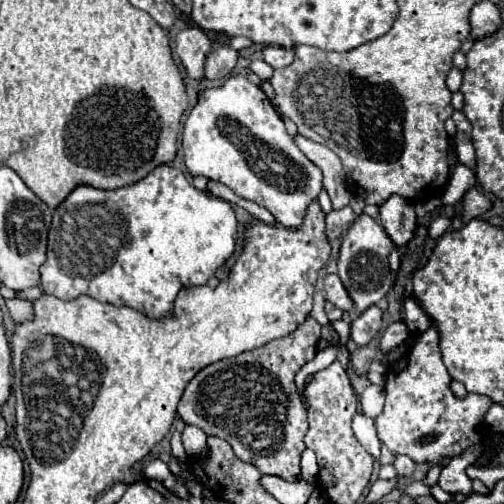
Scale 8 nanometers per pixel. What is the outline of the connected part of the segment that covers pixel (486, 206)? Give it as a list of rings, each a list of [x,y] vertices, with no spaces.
[[[477,189],[467,191],[465,197],[463,197],[463,209],[465,209],[465,213],[463,213],[463,221],[467,223],[469,219],[483,215],[485,211],[491,209],[491,205],[493,205],[493,203],[491,203],[485,195],[481,195]]]

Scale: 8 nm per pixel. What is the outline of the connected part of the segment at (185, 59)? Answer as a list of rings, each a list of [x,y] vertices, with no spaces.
[[[187,27],[177,35],[177,57],[191,81],[205,79],[205,59],[211,49],[209,37],[199,27]]]

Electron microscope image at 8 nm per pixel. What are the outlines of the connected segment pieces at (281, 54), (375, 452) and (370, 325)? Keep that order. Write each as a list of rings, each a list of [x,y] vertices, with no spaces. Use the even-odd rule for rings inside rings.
[[[267,45],[263,49],[263,61],[269,63],[273,69],[281,69],[281,67],[291,65],[293,51],[291,49],[283,49],[283,47],[271,47],[271,45]]]
[[[355,413],[353,417],[353,433],[357,437],[357,441],[363,445],[363,449],[367,453],[371,453],[375,459],[379,459],[379,439],[375,433],[375,423],[371,417],[363,415],[363,413]]]
[[[371,305],[365,309],[353,323],[351,323],[351,339],[357,345],[367,345],[381,327],[381,309],[377,305]]]

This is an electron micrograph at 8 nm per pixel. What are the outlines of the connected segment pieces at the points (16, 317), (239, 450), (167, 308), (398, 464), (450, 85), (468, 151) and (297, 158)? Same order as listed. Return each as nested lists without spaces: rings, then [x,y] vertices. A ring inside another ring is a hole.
[[[7,299],[5,301],[11,317],[15,323],[31,319],[31,301],[21,301],[21,299]]]
[[[307,317],[287,337],[269,341],[263,347],[245,351],[237,357],[221,359],[205,369],[201,369],[189,381],[181,401],[177,405],[177,413],[181,415],[181,419],[187,425],[195,425],[195,427],[203,429],[207,435],[225,439],[233,447],[235,455],[241,461],[255,465],[263,475],[277,475],[277,477],[283,477],[285,481],[297,481],[301,477],[299,459],[301,459],[301,451],[305,449],[303,437],[307,433],[307,413],[301,405],[293,377],[307,361],[311,361],[315,357],[319,339],[321,339],[321,325],[313,317]]]
[[[161,165],[131,187],[103,191],[81,185],[75,189],[67,201],[53,211],[47,261],[41,269],[41,285],[45,293],[59,299],[89,295],[101,303],[117,307],[125,305],[139,309],[149,317],[161,317],[171,313],[173,301],[183,285],[205,285],[207,279],[215,275],[233,253],[235,237],[235,213],[227,201],[195,189],[175,167]]]
[[[397,455],[395,461],[393,461],[393,467],[397,469],[397,473],[401,477],[409,477],[413,473],[413,469],[415,469],[415,463],[407,455]]]
[[[453,67],[451,71],[449,71],[449,75],[447,75],[447,89],[451,91],[451,93],[455,93],[455,91],[459,91],[459,87],[461,87],[463,80],[463,73],[457,69],[457,67]]]
[[[461,111],[453,113],[453,121],[457,125],[457,135],[455,135],[455,145],[457,145],[457,155],[459,161],[469,167],[471,171],[475,171],[475,149],[471,143],[471,123],[467,121],[467,117]]]
[[[243,75],[229,77],[221,87],[201,89],[183,127],[187,171],[227,185],[235,195],[265,207],[283,227],[299,227],[305,207],[323,189],[323,175],[287,135],[267,95]]]

